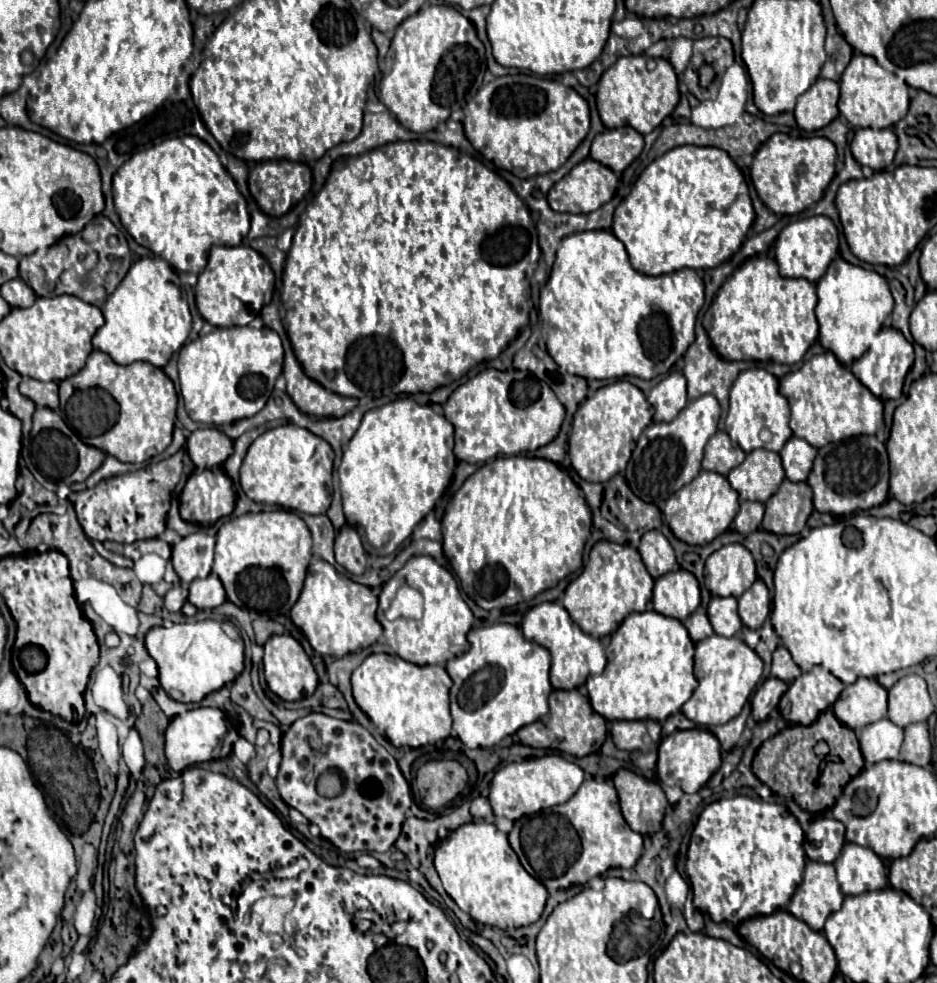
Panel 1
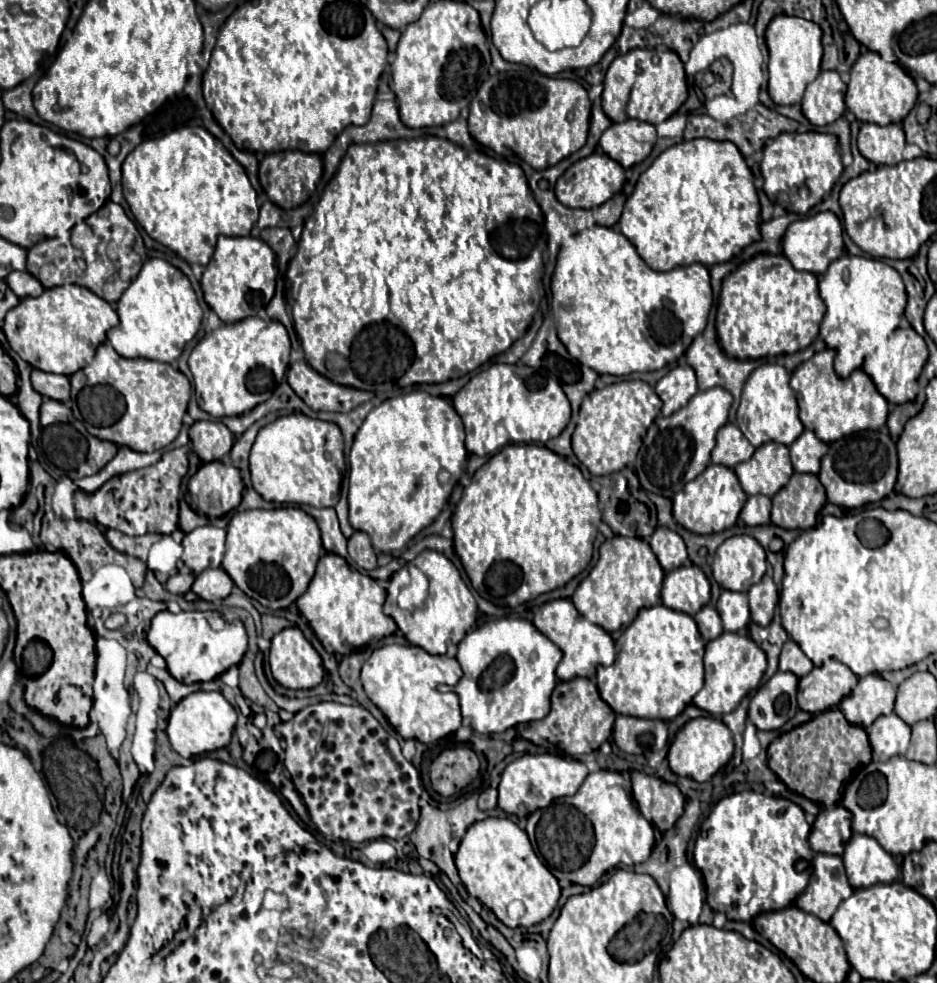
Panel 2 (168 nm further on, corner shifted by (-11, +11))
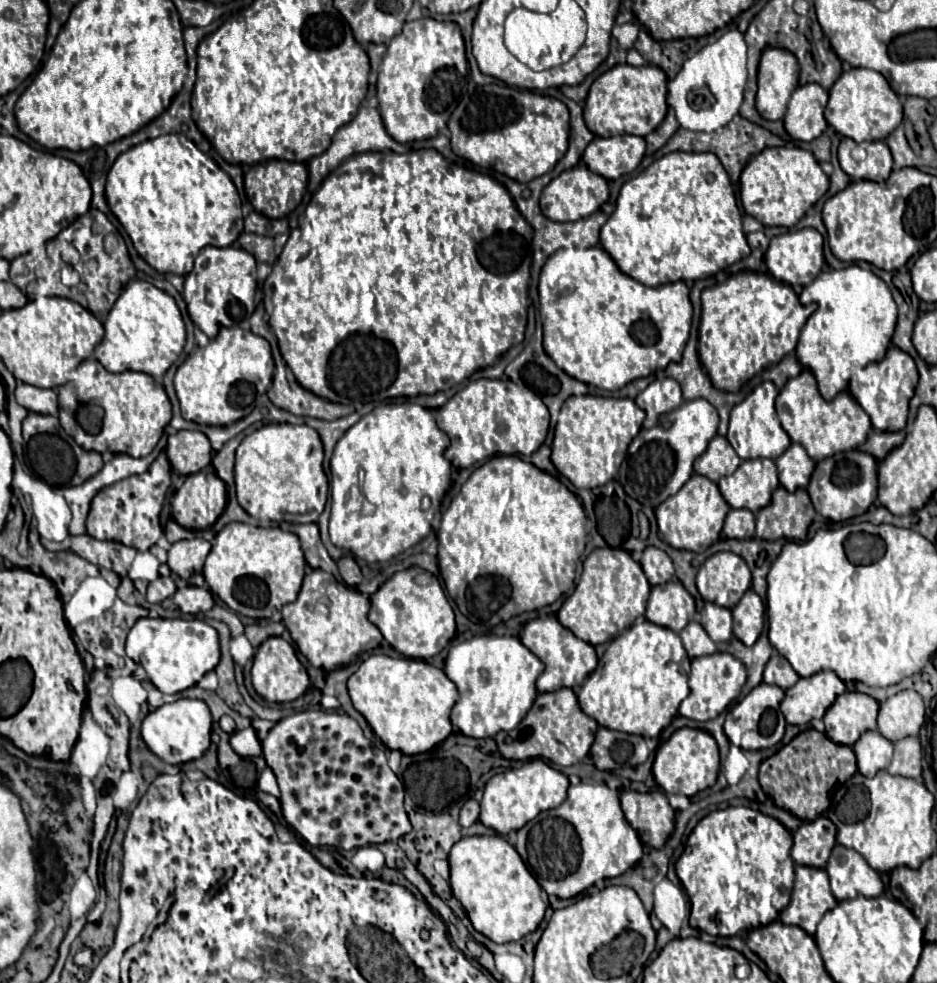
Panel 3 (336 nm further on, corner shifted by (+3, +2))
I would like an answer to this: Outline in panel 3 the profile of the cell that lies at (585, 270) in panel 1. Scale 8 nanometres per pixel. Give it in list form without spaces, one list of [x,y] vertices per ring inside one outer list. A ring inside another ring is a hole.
[[[600,246],[560,248],[542,268],[538,294],[546,354],[554,358],[558,368],[584,384],[594,384],[602,390],[620,390],[628,382],[664,370],[670,362],[678,362],[678,358],[682,358],[692,324],[690,290],[684,282],[650,288],[624,274]]]

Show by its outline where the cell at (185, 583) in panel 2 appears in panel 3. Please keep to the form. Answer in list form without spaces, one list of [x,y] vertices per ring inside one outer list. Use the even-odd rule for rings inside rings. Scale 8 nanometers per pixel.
[[[160,576],[158,580],[150,582],[148,592],[146,592],[146,600],[148,600],[150,604],[160,604],[162,600],[170,598],[174,592],[176,592],[174,580],[172,580],[172,578],[162,578],[162,576]]]

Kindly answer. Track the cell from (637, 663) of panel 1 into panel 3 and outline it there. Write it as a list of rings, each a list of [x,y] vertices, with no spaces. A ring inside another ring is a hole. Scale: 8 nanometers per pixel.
[[[644,620],[610,642],[596,672],[586,678],[578,702],[604,728],[656,738],[676,716],[680,702],[690,694],[688,674],[690,656],[680,636],[670,628]]]

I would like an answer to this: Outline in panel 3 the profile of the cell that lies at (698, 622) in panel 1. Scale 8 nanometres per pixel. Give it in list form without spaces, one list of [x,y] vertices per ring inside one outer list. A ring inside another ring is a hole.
[[[694,620],[688,622],[686,628],[680,630],[680,638],[682,638],[684,648],[690,654],[690,658],[696,658],[702,654],[714,654],[714,650],[716,650],[716,644],[710,640],[706,630]]]

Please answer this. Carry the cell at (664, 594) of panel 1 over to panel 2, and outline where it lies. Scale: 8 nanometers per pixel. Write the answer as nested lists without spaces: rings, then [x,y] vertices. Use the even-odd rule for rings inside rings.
[[[686,565],[664,577],[662,603],[674,611],[696,615],[710,601],[710,583],[700,567]]]

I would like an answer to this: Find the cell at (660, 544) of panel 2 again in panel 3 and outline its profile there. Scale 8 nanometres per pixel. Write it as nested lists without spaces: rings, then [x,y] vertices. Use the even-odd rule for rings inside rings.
[[[648,546],[642,552],[640,566],[642,566],[642,570],[644,570],[644,574],[652,586],[666,584],[674,576],[674,566],[672,566],[670,556],[656,546]]]

